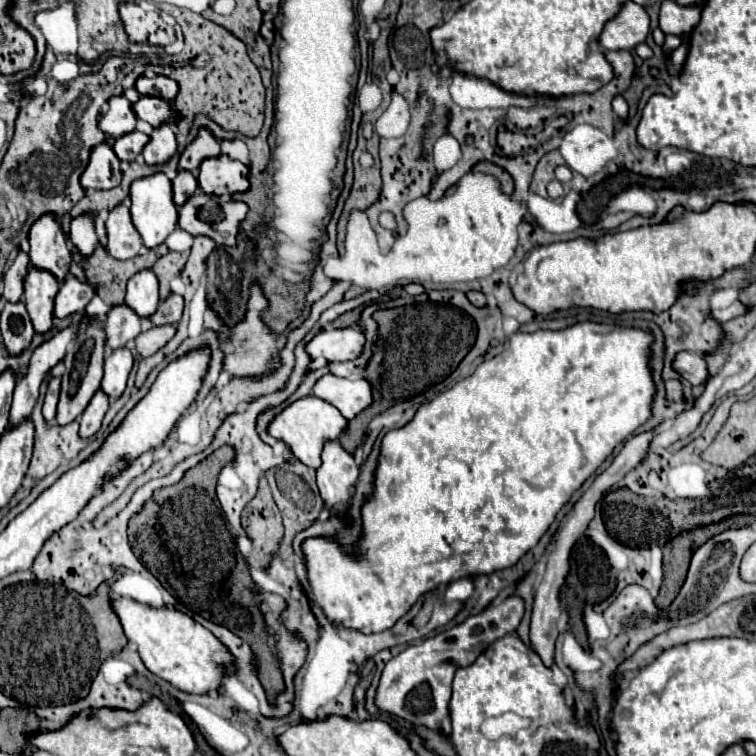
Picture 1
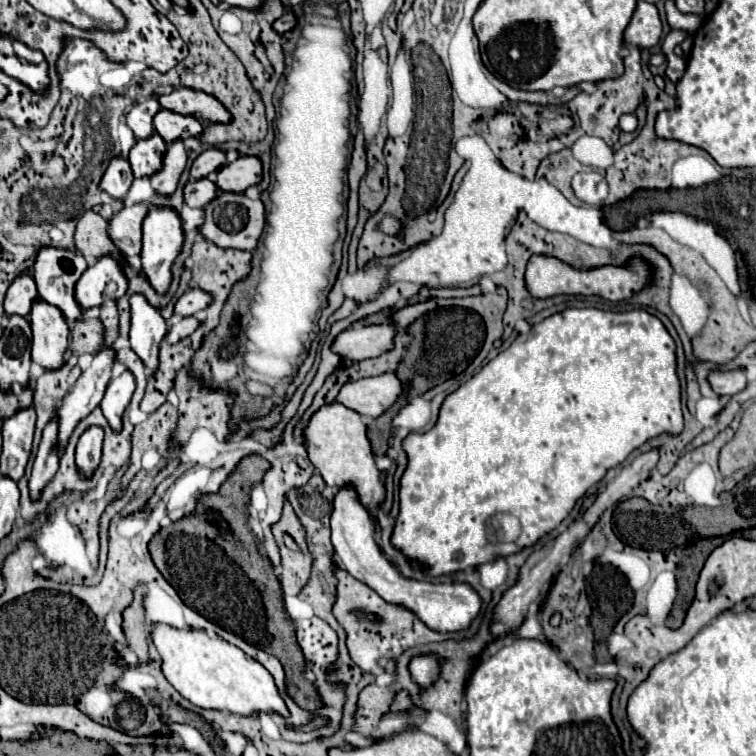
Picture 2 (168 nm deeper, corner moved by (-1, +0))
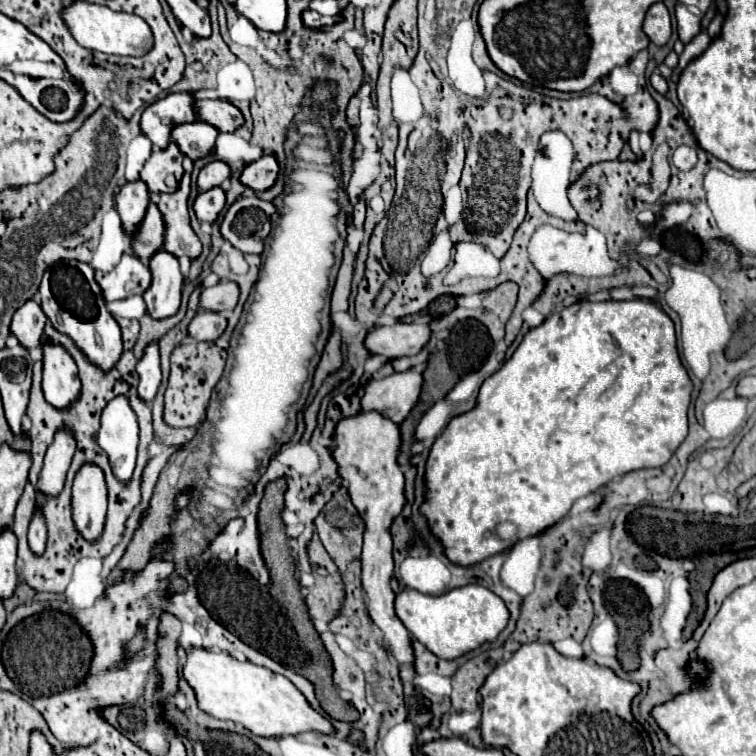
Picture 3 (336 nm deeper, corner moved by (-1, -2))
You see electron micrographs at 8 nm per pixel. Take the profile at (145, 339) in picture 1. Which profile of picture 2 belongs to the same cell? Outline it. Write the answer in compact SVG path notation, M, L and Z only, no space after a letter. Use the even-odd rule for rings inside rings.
M182 317L182 319L178 319L178 323L174 323L174 325L168 329L164 341L168 341L168 343L178 343L180 339L188 337L188 335L198 327L198 323L200 323L200 321L198 321L196 317Z

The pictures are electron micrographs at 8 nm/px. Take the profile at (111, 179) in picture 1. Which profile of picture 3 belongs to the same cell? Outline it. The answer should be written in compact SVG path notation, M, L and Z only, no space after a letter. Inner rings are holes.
M144 181L126 183L120 191L120 195L116 197L116 211L126 227L128 237L132 237L138 231L138 227L146 215L148 203L150 203L150 191Z

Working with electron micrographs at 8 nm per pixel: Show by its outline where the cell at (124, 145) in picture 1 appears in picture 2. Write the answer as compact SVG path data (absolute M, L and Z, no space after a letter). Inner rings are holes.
M158 133L146 137L144 141L138 139L128 153L128 161L134 177L142 177L142 175L150 177L152 173L156 173L156 169L160 169L160 157L164 155L164 149L166 143Z

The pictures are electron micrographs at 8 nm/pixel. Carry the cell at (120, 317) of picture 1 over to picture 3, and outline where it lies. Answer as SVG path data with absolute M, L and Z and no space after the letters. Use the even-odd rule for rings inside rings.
M58 431L54 443L46 451L44 467L36 483L38 493L46 497L56 497L62 491L64 481L66 481L66 471L70 467L74 451L76 451L74 435L70 431Z

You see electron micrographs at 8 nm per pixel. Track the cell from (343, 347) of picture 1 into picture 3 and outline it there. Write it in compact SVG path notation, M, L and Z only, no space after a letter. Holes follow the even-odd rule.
M394 323L390 327L378 327L370 331L366 337L366 347L374 355L398 359L406 355L416 355L422 347L428 345L430 335L430 325Z

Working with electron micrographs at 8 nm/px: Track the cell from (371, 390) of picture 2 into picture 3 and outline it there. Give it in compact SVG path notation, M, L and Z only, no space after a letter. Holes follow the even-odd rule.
M420 367L372 381L362 397L362 411L378 411L394 423L402 423L418 403L422 385L424 377Z

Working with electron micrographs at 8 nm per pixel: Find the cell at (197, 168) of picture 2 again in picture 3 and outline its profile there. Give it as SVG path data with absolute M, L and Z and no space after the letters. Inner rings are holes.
M212 161L198 175L198 191L208 191L212 187L220 187L222 181L228 177L230 177L230 167L222 161Z

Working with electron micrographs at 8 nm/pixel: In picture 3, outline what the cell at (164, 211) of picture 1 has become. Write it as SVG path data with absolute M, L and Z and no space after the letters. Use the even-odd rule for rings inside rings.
M158 251L150 259L152 287L144 293L144 303L154 319L166 319L178 313L182 297L182 273L178 259L166 251Z

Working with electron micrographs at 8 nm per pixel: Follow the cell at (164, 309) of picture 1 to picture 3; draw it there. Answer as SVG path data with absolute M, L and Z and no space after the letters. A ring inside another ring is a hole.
M220 281L214 287L208 287L202 291L200 297L200 307L204 309L212 309L212 311L220 311L220 313L232 313L236 303L238 303L238 283L234 281Z

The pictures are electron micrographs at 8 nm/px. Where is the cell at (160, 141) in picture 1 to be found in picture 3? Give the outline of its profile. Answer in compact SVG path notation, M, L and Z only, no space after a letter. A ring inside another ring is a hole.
M188 173L184 175L184 179L180 181L180 187L172 195L160 195L158 207L168 227L164 249L174 257L186 255L188 259L198 259L202 253L202 243L190 225L188 197L190 197L190 175Z

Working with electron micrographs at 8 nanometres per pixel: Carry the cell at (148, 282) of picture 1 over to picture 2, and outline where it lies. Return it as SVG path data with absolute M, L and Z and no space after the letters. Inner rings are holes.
M142 293L130 295L130 315L130 347L138 353L144 365L154 371L158 365L158 345L164 339L168 325Z

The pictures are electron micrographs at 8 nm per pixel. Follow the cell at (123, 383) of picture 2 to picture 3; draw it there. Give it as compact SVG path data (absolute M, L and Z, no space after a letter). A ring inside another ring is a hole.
M124 395L112 399L112 403L108 403L104 409L102 427L98 431L98 445L110 457L114 477L122 483L128 483L136 467L138 421Z

